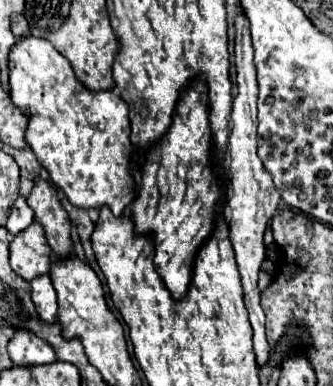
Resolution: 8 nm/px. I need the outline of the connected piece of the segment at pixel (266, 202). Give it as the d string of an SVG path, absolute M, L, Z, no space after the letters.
M237 17L237 37L235 37L235 67L237 67L237 85L239 93L233 101L231 111L231 137L229 137L229 155L227 155L227 167L231 175L229 183L229 197L227 205L231 209L229 219L229 239L233 243L235 255L237 255L237 267L241 273L243 293L245 293L245 307L249 311L249 321L253 325L253 347L257 355L257 363L263 365L269 355L269 343L265 339L265 313L259 305L259 291L257 291L257 273L261 269L261 263L265 261L265 245L263 245L263 233L271 221L271 217L277 211L277 205L281 201L271 175L263 169L263 163L257 155L257 75L255 75L255 63L253 63L253 45L249 35L249 23L247 17Z

